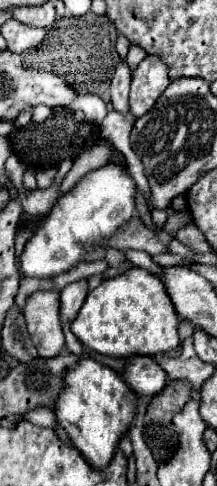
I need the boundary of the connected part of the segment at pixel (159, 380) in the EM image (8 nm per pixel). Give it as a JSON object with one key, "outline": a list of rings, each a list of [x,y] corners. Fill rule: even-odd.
{"outline":[[[148,356],[130,358],[130,362],[124,368],[124,378],[134,392],[146,396],[156,396],[158,392],[164,390],[168,382],[168,376],[160,368],[160,364],[156,360],[152,362],[152,358]]]}

